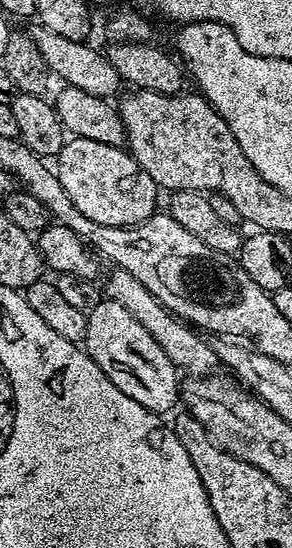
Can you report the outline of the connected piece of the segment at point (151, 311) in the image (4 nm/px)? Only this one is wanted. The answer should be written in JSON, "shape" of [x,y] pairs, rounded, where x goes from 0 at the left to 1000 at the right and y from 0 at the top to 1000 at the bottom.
{"shape":[[[390,491],[387,500],[373,507],[373,515],[356,518],[353,533],[356,538],[384,551],[411,553],[421,562],[438,564],[459,578],[524,613],[524,620],[548,628],[565,639],[565,646],[586,659],[596,661],[599,668],[623,677],[647,677],[651,684],[661,686],[709,686],[719,684],[733,675],[736,668],[747,670],[747,646],[740,644],[733,633],[712,624],[712,628],[688,617],[695,615],[671,600],[661,600],[644,589],[627,588],[623,582],[610,582],[589,573],[586,568],[565,564],[565,560],[534,547],[531,542],[510,533],[503,526],[462,504],[442,502],[442,496],[425,493]]]}

